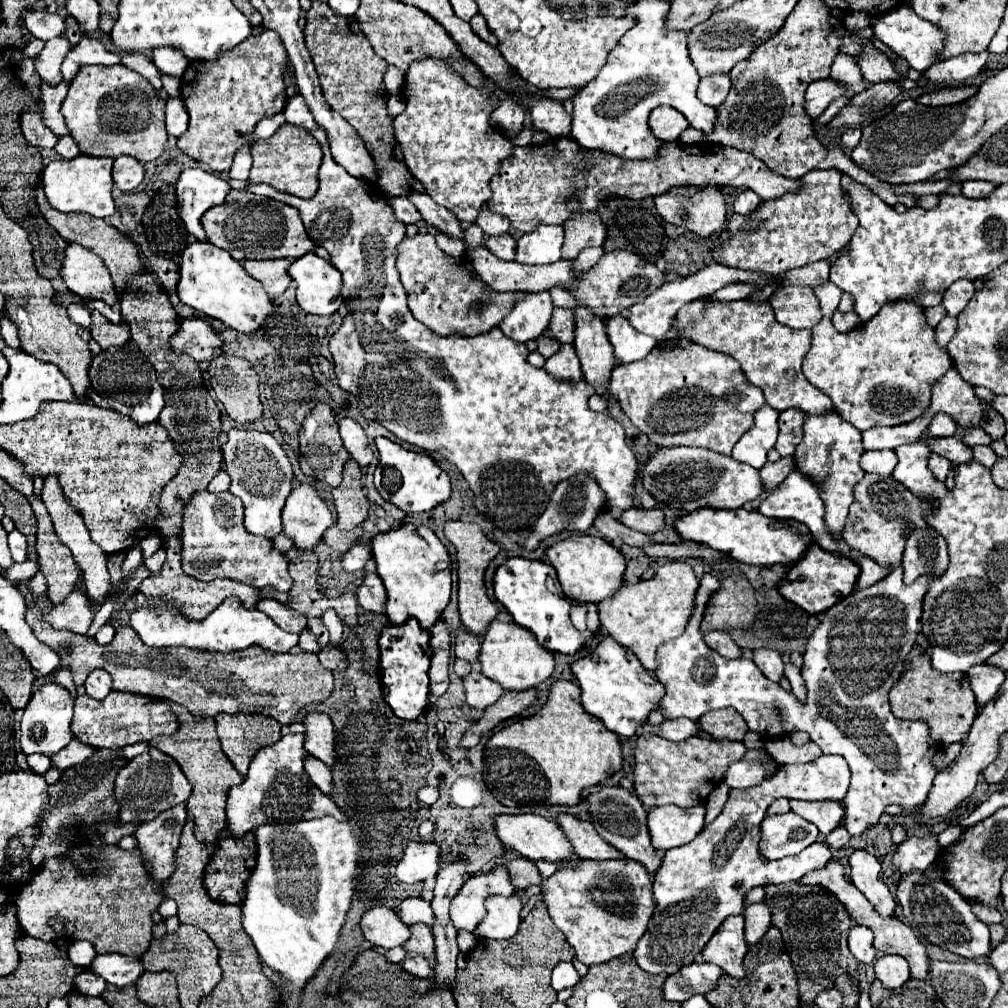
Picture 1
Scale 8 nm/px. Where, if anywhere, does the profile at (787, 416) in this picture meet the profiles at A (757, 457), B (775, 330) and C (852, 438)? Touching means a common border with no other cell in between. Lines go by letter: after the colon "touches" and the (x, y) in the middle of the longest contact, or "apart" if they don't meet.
A: touches (778, 430)
B: touches (794, 408)
C: touches (802, 437)

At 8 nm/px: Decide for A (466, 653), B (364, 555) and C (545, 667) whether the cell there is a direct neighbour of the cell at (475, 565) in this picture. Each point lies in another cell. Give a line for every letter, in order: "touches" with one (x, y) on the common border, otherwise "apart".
A: touches (471, 632)
B: apart
C: touches (488, 627)

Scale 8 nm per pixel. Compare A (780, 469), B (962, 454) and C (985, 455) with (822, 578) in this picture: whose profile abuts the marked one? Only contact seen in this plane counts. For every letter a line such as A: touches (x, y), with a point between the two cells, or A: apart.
A: apart
B: apart
C: apart

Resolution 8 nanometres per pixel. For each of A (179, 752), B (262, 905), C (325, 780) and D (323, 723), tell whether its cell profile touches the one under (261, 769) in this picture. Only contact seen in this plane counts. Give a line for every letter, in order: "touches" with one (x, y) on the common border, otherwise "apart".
A: touches (226, 801)
B: touches (301, 820)
C: touches (312, 781)
D: touches (303, 745)

